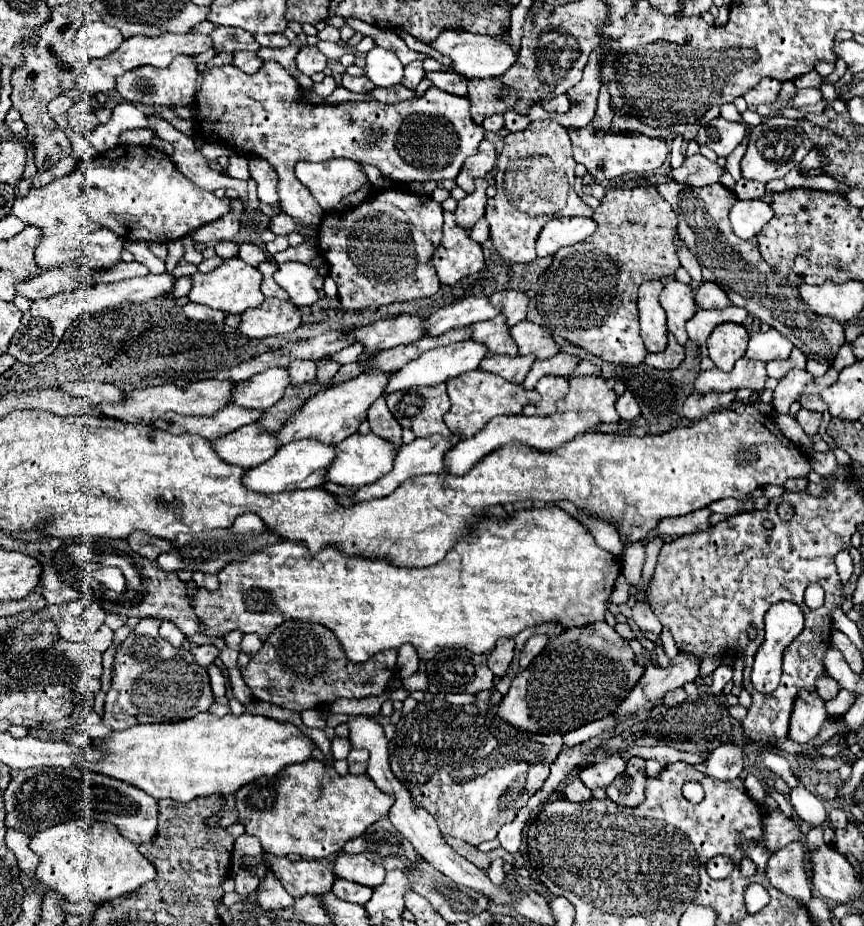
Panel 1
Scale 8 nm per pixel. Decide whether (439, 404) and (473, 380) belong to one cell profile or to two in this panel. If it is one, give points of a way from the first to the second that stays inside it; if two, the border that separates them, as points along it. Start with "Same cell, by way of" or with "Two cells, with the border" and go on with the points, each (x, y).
Two cells, with the border (446, 384), (451, 407), (450, 410), (446, 413), (446, 415), (444, 415), (444, 421), (446, 422), (448, 429), (453, 433), (453, 435)

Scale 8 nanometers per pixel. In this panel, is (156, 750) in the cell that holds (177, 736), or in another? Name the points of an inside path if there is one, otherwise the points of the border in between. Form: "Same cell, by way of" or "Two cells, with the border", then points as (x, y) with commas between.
Same cell, by way of (163, 738)

